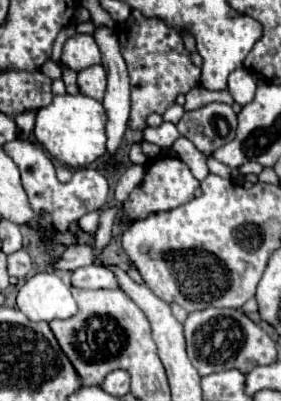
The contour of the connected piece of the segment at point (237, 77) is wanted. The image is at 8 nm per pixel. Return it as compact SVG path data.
M241 67L241 69L235 69L235 71L229 75L229 93L233 95L235 103L247 105L249 101L253 101L255 89L257 89L255 79L253 79L251 73L245 71L243 67Z

